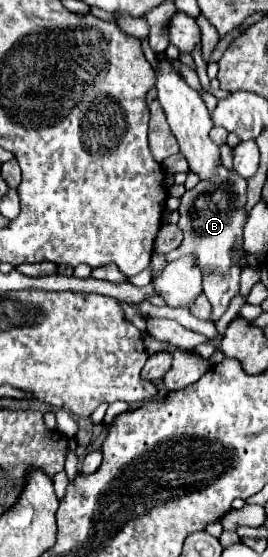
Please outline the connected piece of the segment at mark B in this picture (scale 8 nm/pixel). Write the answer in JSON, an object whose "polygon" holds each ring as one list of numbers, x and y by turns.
{"polygon":[[220,167,216,179,200,181,194,189,182,195,180,205,180,221,178,227,184,231,184,241,178,249,168,253,168,261,194,253,198,255,200,269,204,273,204,293,212,305,212,315,208,321,216,323,228,309,232,297,238,295,238,281,240,281,240,265,238,259,242,255,242,229,246,223,244,215,246,203,246,179]]}

